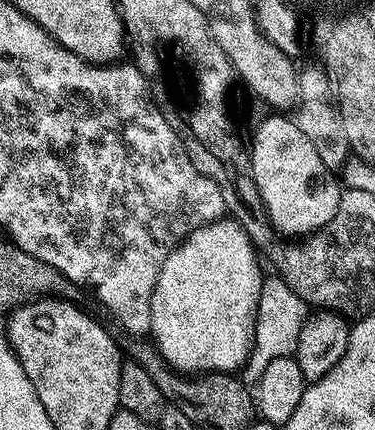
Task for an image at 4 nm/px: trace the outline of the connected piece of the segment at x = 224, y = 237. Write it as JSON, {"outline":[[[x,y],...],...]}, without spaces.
{"outline":[[[226,216],[199,227],[167,256],[151,296],[151,342],[174,371],[189,376],[206,372],[228,374],[240,371],[249,361],[263,281],[261,266],[253,249],[255,243],[245,227],[240,221]]]}

